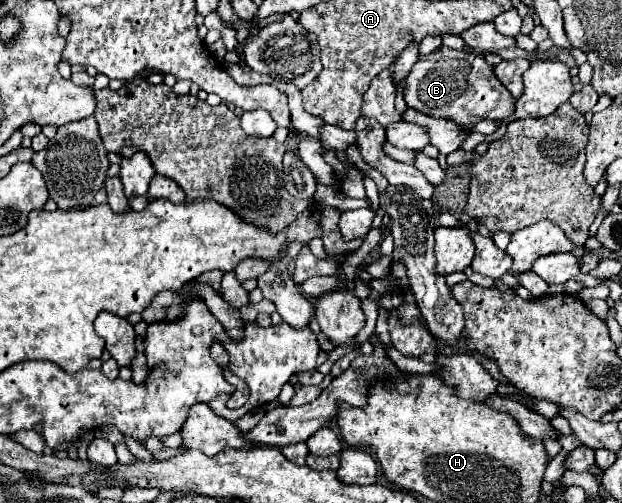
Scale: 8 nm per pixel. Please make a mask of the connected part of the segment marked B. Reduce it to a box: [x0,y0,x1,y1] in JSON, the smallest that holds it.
[405,47,515,133]

